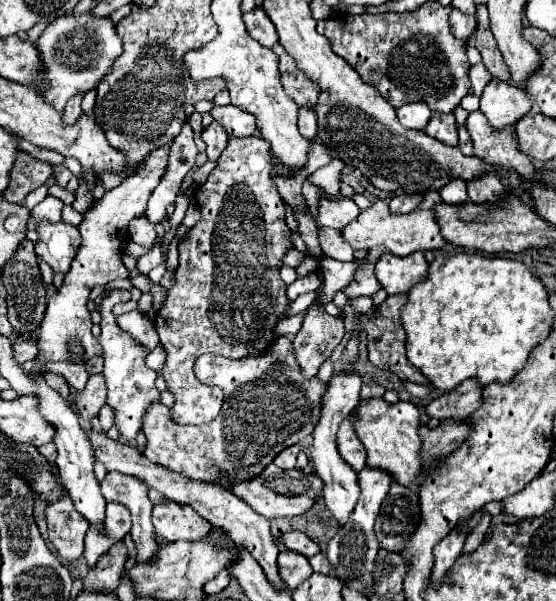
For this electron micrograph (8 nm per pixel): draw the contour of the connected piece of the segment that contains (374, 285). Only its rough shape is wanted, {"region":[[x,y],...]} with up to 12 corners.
{"region":[[353,252],[359,264],[353,282],[343,288],[347,298],[373,296],[381,288],[369,252]]}

